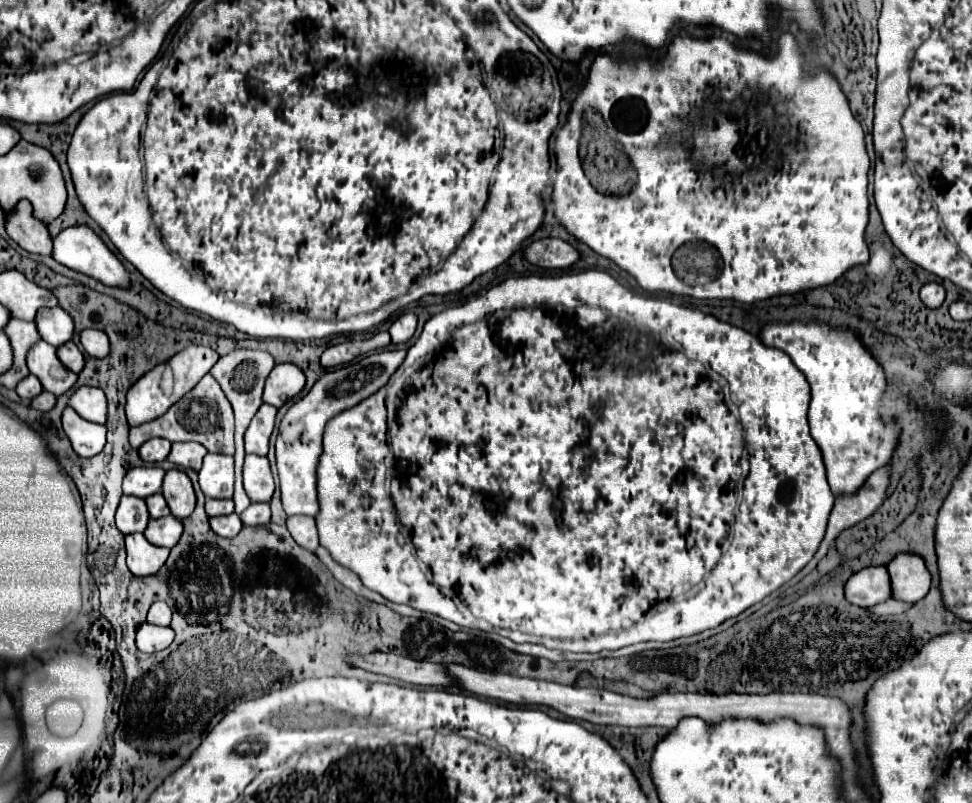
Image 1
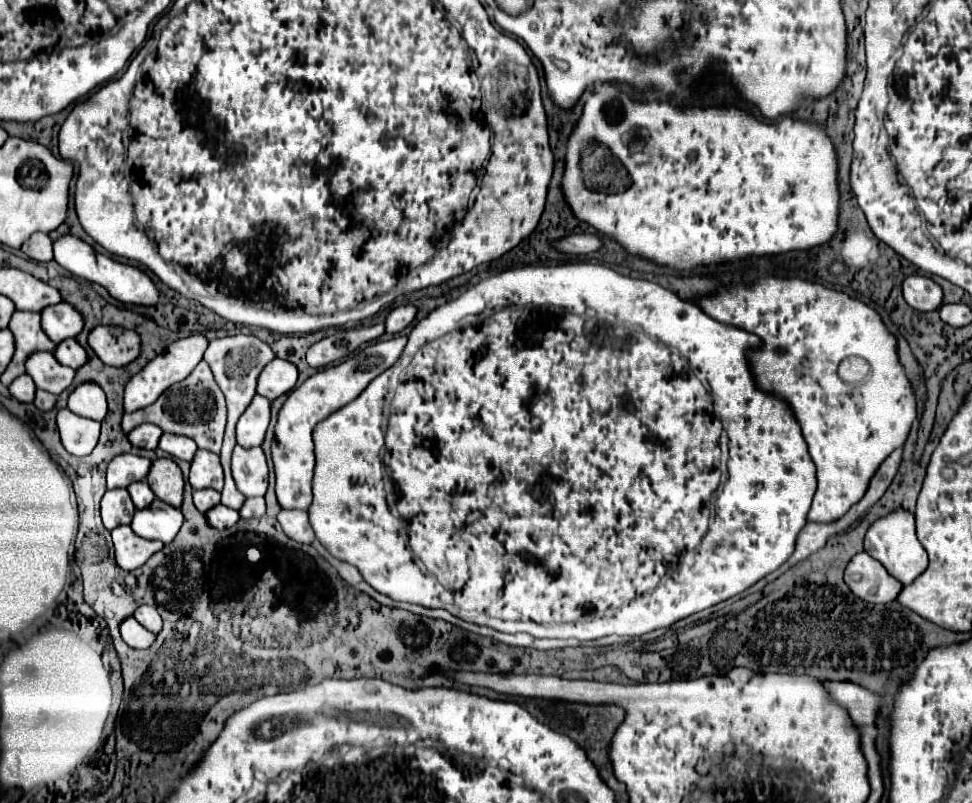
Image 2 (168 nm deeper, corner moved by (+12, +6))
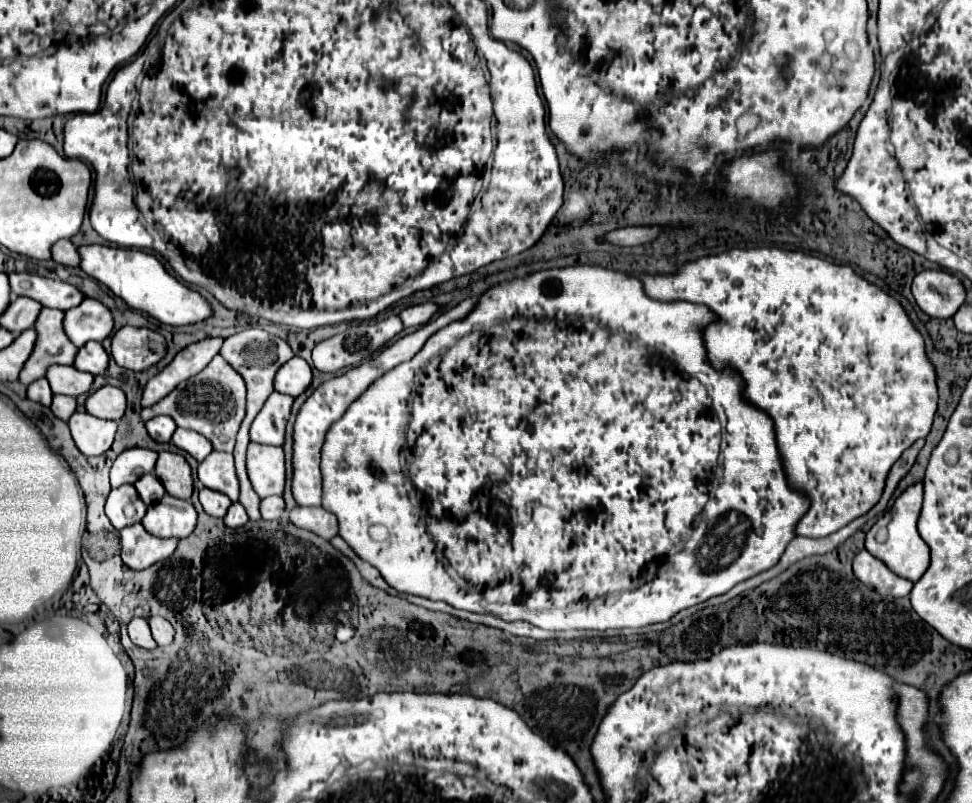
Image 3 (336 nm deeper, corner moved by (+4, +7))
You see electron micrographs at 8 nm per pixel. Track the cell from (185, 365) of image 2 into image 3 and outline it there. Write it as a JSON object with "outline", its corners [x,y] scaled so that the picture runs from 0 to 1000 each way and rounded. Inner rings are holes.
{"outline":[[[210,421],[206,426],[200,426],[191,433],[187,433],[169,461],[165,461],[158,471],[152,473],[152,478],[148,481],[148,488],[146,488],[146,498],[144,498],[146,508],[158,506],[173,488],[177,488],[185,476],[189,476],[189,473],[202,468],[206,461],[210,461],[212,453],[224,441],[228,426],[230,426],[228,421]]]}

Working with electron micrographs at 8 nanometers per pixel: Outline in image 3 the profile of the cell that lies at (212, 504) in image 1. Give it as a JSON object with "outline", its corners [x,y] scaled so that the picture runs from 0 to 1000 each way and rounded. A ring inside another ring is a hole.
{"outline":[[[214,608],[206,610],[206,625],[208,625],[212,640],[222,643],[222,645],[230,645],[235,630],[239,628],[239,623],[235,618],[226,615],[224,610],[214,610]]]}

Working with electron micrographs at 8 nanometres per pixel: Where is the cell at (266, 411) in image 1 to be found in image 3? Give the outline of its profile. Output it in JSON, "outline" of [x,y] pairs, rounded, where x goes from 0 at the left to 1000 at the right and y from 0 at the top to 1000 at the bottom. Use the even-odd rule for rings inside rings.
{"outline":[[[280,488],[276,493],[276,498],[272,501],[272,508],[267,511],[267,516],[261,521],[261,526],[257,531],[257,548],[265,550],[265,553],[290,555],[300,501],[302,501],[300,493]]]}

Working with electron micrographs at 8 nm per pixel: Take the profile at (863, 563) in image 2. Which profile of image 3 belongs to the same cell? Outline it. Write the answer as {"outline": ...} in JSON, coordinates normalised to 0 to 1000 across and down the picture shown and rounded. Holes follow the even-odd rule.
{"outline":[[[887,685],[879,695],[879,717],[889,730],[901,735],[907,742],[928,745],[928,742],[934,742],[938,730],[940,730],[936,722],[930,722],[928,717],[920,715],[909,700],[905,700],[893,685]]]}

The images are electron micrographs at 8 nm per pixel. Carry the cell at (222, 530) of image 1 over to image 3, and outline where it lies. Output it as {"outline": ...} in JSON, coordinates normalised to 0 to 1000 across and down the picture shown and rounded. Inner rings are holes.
{"outline":[[[239,628],[230,643],[230,650],[235,658],[247,658],[255,650],[255,640],[247,628]]]}

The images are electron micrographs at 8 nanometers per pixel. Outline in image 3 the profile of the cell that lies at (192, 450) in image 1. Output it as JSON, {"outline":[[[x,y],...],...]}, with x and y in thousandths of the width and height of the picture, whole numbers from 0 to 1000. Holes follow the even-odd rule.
{"outline":[[[183,533],[177,543],[177,553],[189,563],[193,563],[195,568],[200,568],[204,575],[208,575],[216,563],[218,563],[218,553],[204,538],[198,535],[189,535]]]}

